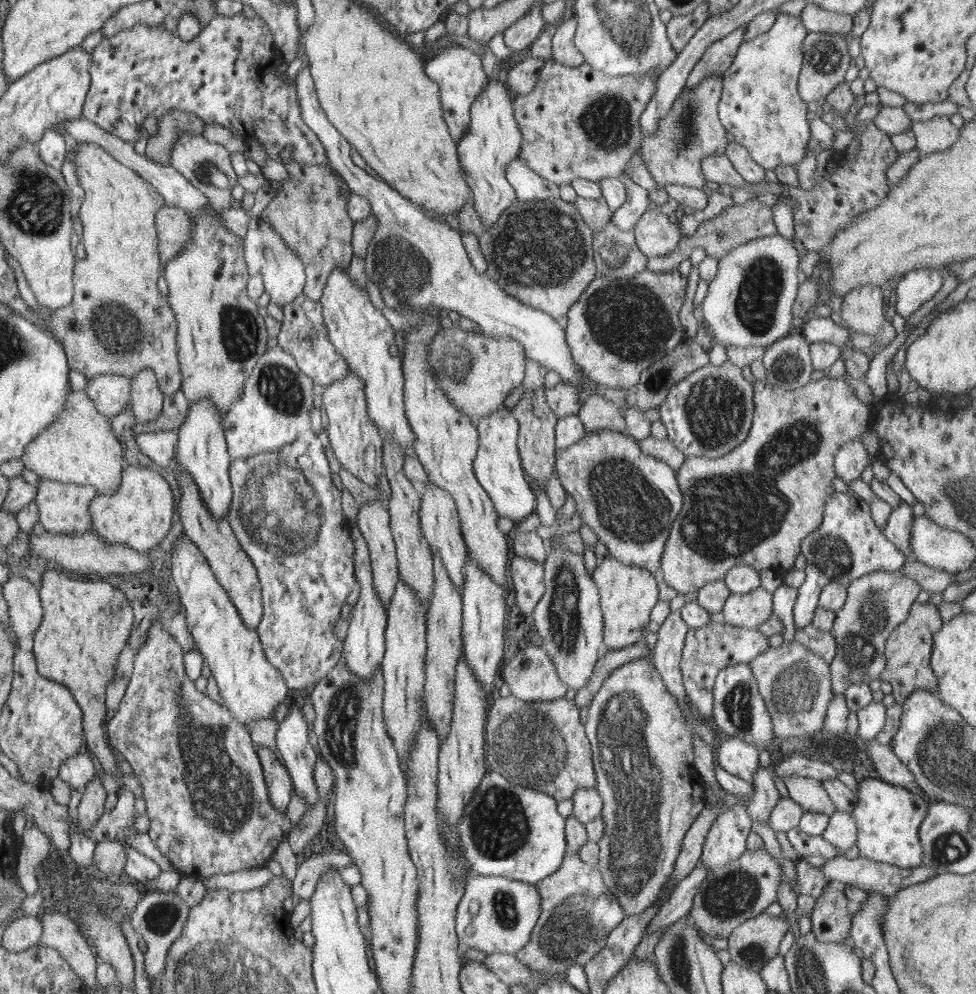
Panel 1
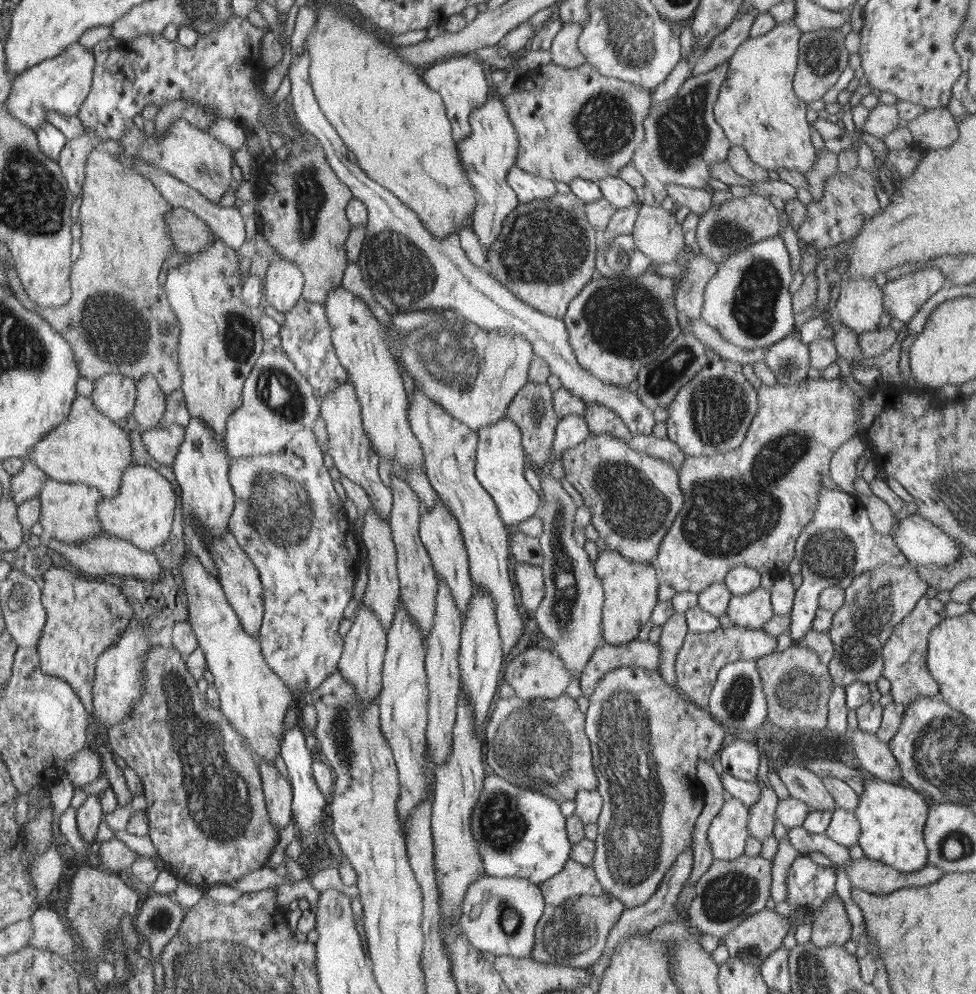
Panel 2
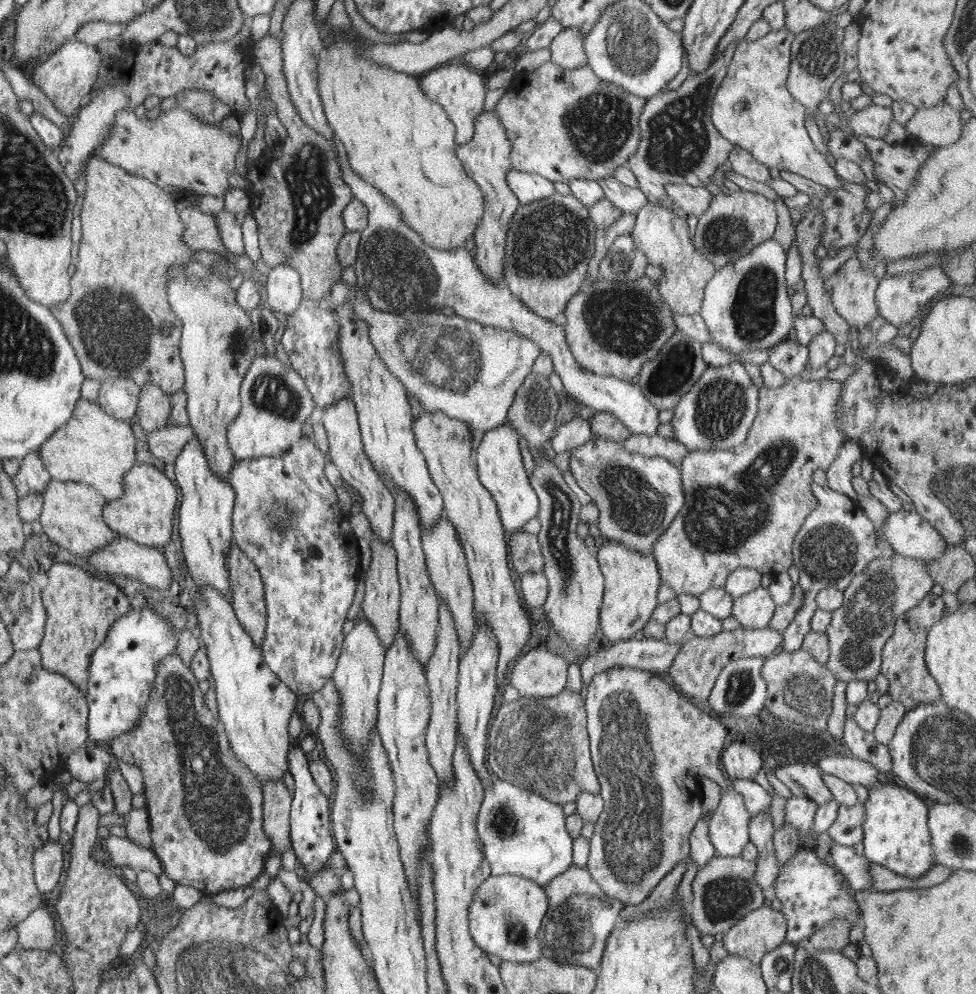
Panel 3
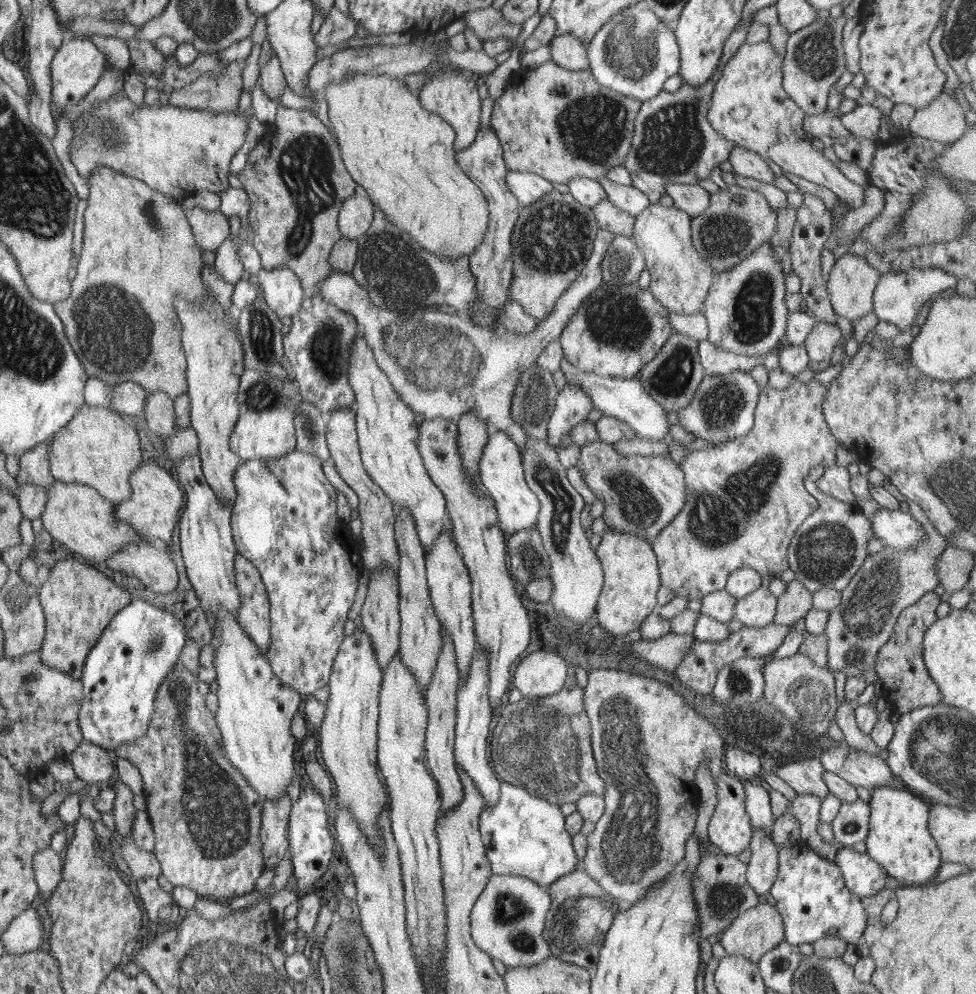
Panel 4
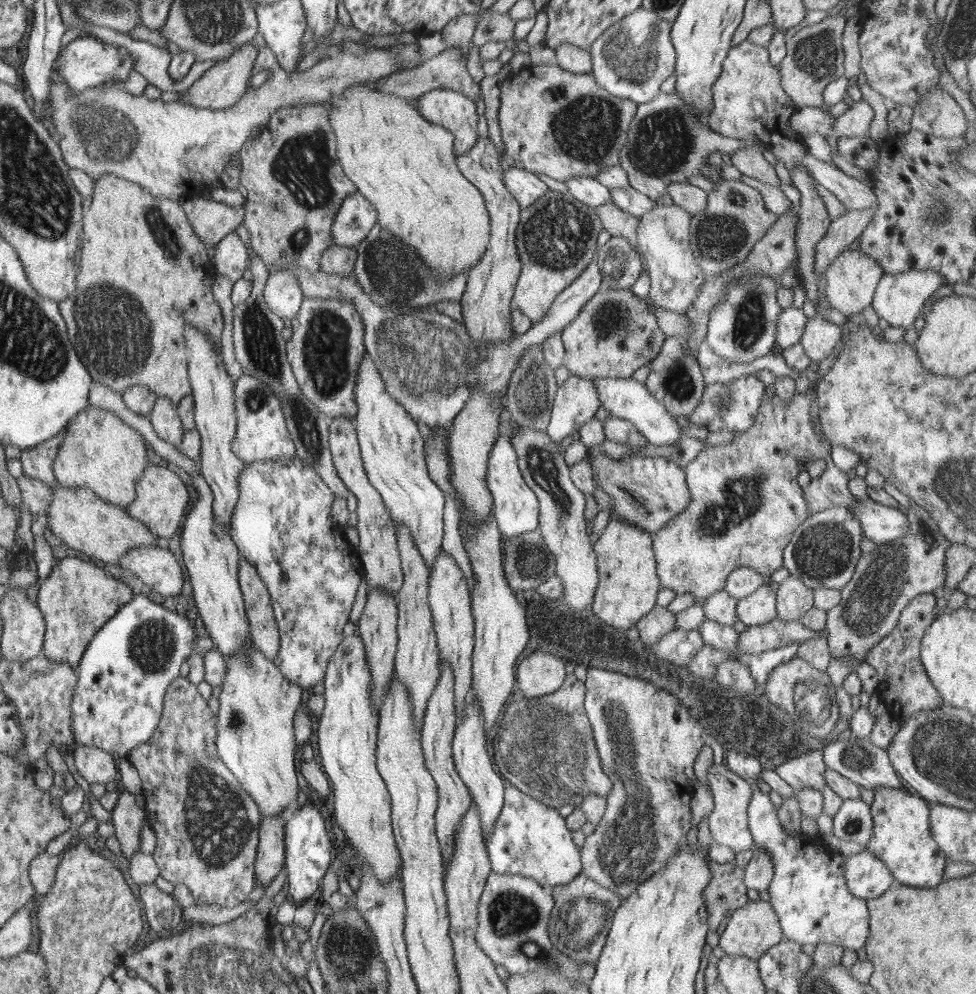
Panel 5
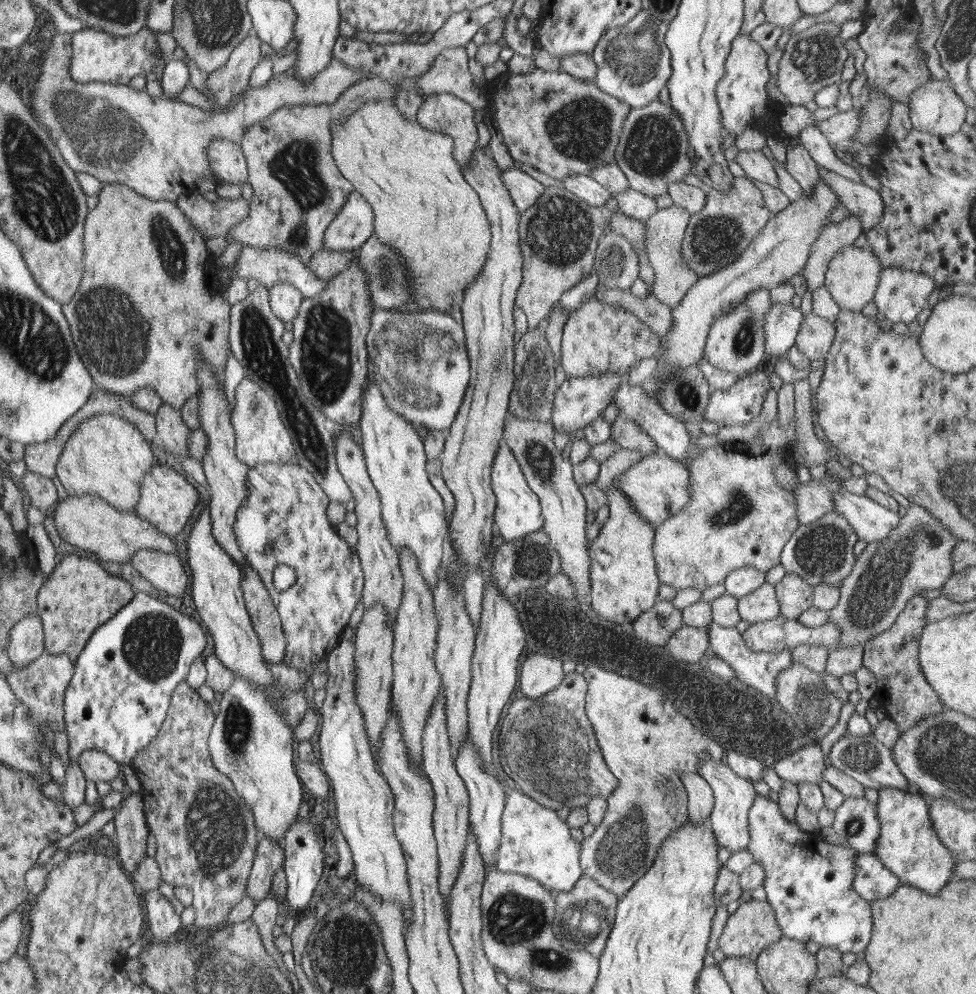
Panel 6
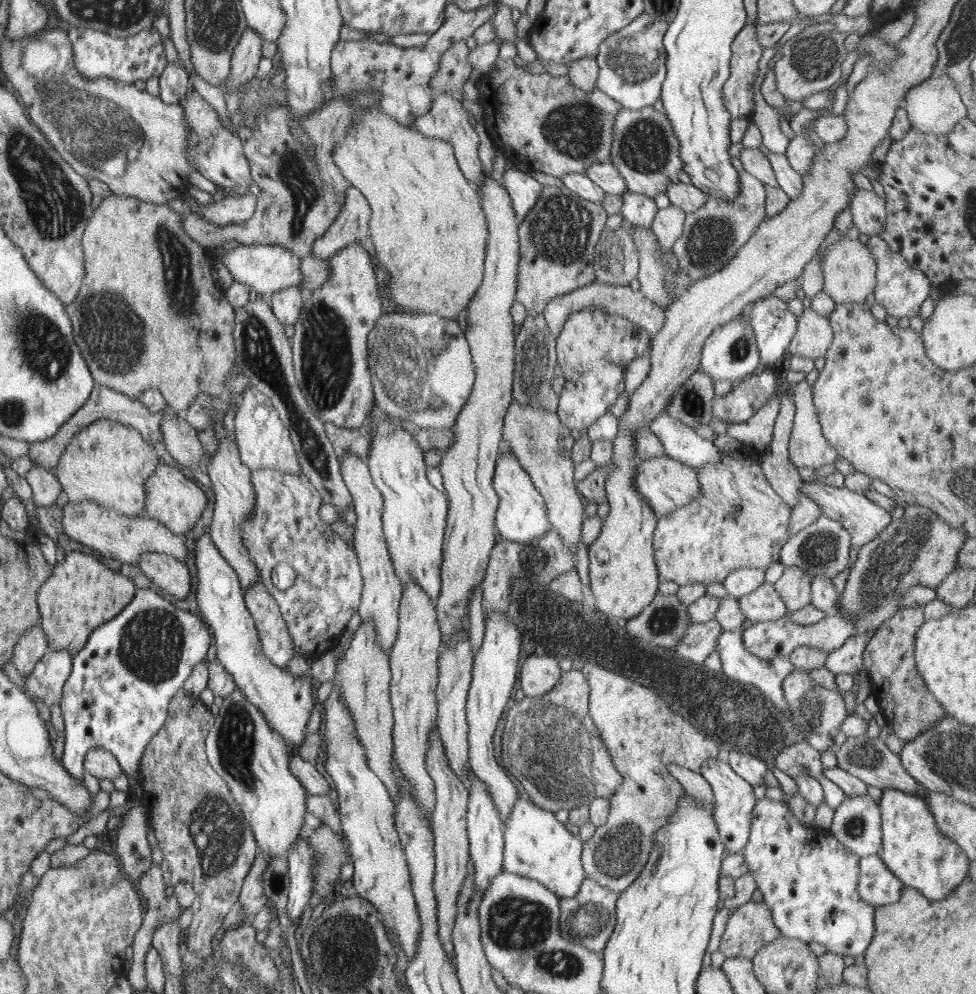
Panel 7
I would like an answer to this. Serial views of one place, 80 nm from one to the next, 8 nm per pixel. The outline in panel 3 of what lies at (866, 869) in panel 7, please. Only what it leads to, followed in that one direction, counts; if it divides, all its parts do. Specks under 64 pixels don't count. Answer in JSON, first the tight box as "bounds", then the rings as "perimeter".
{"bounds":[828,843,869,892],"perimeter":[[[837,843],[831,844],[828,853],[833,859],[834,867],[845,876],[853,892],[869,890],[869,862],[863,855],[855,854],[852,847]]]}

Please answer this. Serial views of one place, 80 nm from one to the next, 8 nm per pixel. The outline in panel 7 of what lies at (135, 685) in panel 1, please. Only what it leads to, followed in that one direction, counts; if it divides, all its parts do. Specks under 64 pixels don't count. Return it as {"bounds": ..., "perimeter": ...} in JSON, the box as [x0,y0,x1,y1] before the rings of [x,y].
{"bounds":[137,688,258,974],"perimeter":[[[179,688],[170,701],[169,716],[166,717],[165,724],[150,738],[149,744],[143,749],[137,779],[142,788],[141,799],[145,814],[148,815],[156,846],[162,854],[161,862],[157,865],[162,872],[164,885],[173,888],[179,881],[188,882],[195,893],[188,907],[188,918],[183,922],[187,935],[187,951],[182,957],[182,968],[186,974],[197,972],[213,954],[213,936],[221,926],[223,916],[238,902],[242,882],[249,874],[258,849],[250,823],[235,802],[230,787],[210,764],[207,764],[205,740],[207,732],[210,732],[213,726],[211,712],[203,706],[197,696]]]}

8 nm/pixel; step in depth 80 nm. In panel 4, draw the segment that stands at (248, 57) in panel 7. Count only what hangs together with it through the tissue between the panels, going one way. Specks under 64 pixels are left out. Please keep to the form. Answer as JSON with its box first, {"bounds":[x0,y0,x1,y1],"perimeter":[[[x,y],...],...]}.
{"bounds":[167,61,245,113],"perimeter":[[[245,61],[226,63],[219,75],[203,75],[191,85],[167,93],[168,104],[217,113],[236,110],[244,64]]]}

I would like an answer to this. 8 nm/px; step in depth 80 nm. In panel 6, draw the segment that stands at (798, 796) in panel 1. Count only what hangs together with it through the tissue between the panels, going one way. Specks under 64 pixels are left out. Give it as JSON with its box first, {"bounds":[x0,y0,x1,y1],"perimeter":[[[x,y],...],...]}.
{"bounds":[773,739,825,784],"perimeter":[[[807,739],[797,751],[776,762],[773,769],[780,779],[791,784],[818,784],[825,768],[822,756],[819,744],[811,743],[811,740]]]}

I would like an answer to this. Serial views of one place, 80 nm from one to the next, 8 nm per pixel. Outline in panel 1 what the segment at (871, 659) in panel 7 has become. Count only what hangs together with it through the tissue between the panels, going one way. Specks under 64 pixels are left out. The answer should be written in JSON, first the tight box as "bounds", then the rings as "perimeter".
{"bounds":[879,601,941,704],"perimeter":[[[914,601],[908,610],[908,616],[886,638],[884,644],[884,667],[879,679],[889,682],[892,686],[894,702],[901,704],[905,698],[917,689],[930,693],[937,690],[937,681],[930,667],[932,638],[941,629],[941,620],[937,606],[933,603],[919,603]]]}

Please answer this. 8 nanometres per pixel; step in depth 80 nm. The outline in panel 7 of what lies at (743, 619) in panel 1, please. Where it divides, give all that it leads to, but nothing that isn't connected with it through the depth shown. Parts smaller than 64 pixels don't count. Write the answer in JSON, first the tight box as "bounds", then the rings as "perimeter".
{"bounds":[737,583,786,624],"perimeter":[[[761,583],[749,594],[740,596],[737,601],[741,614],[752,624],[766,621],[775,623],[786,616],[785,605],[771,583]]]}

